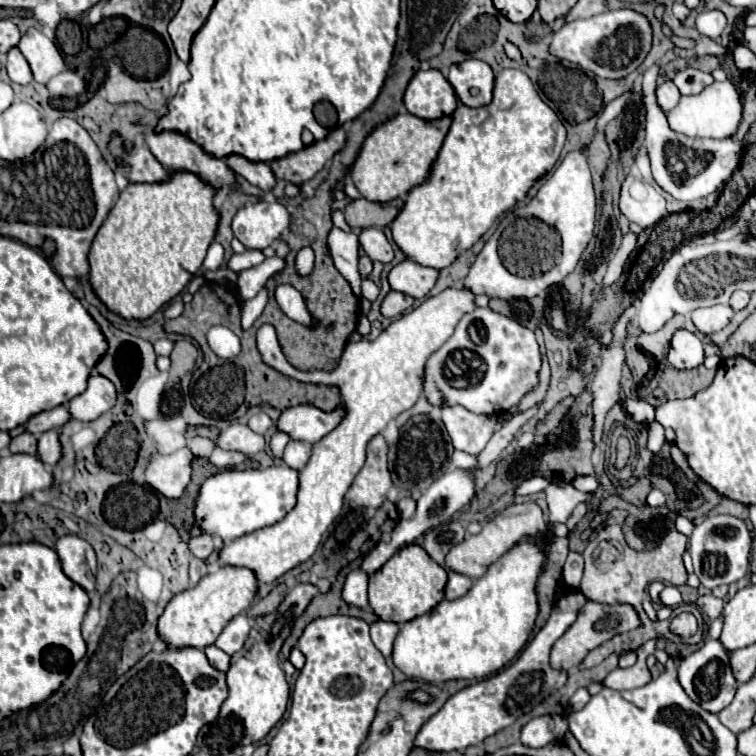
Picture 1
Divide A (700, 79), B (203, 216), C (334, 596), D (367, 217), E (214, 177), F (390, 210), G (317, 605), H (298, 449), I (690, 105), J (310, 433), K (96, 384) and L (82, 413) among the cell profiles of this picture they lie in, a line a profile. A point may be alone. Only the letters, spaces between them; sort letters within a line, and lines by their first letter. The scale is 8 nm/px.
A
B
C G
D F
E
H
I
J
K L

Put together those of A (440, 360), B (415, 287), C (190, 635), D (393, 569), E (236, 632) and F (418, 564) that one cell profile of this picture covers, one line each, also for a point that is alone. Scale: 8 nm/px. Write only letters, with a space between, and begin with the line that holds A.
A
B
C
D F
E

